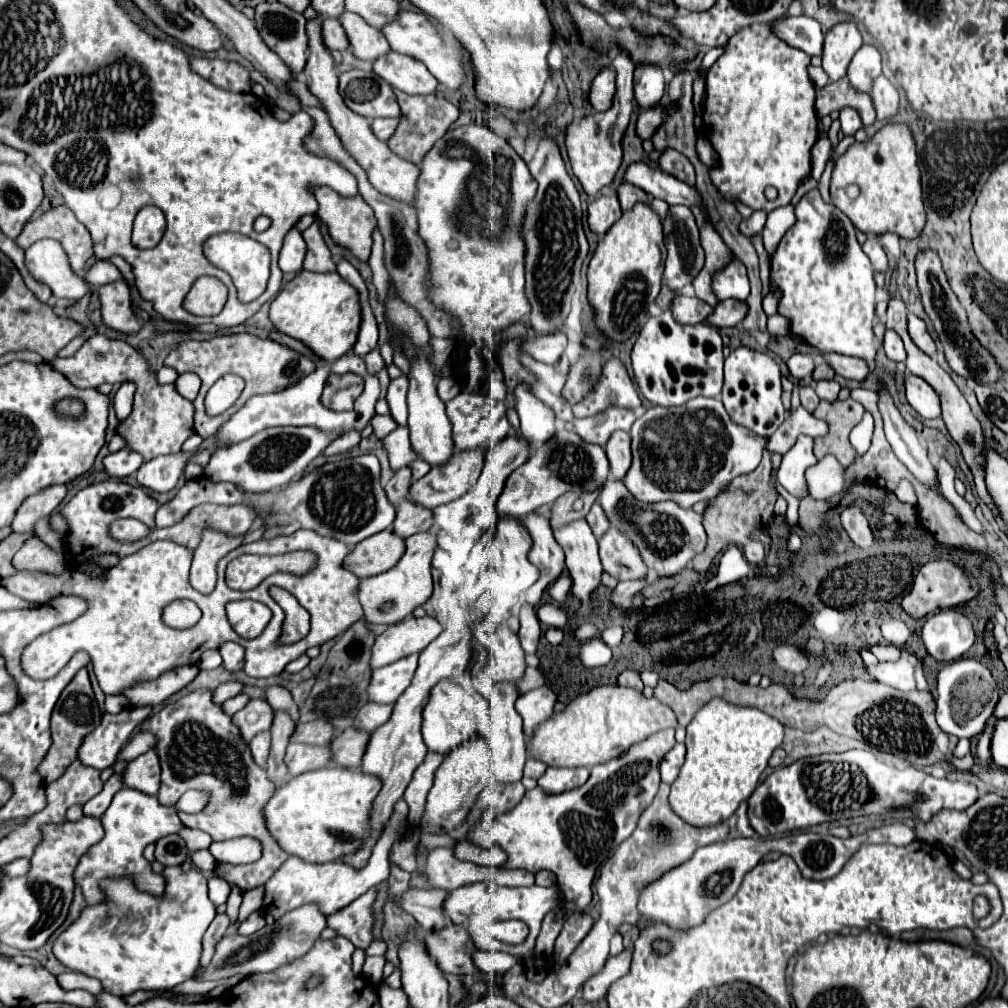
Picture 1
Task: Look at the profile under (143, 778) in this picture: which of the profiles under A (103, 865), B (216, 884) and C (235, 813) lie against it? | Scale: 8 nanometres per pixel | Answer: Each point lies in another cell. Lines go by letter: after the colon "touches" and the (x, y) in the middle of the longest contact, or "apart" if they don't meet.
A: touches (139, 791)
B: apart
C: touches (160, 770)

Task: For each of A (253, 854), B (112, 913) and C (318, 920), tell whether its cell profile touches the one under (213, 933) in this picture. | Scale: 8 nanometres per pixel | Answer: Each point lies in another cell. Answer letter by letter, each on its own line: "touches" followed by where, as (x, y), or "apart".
A: apart
B: touches (202, 939)
C: touches (213, 952)

